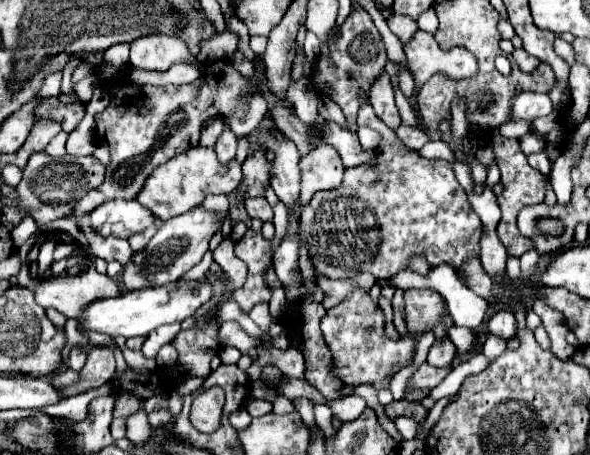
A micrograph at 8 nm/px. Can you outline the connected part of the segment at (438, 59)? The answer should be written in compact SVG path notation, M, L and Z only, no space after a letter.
M417 30L415 36L403 44L403 50L413 70L417 88L421 88L423 82L427 82L437 72L461 78L471 78L477 74L477 60L471 52L467 52L465 48L453 48L449 52L443 52L437 46L433 34L427 34L423 30Z

